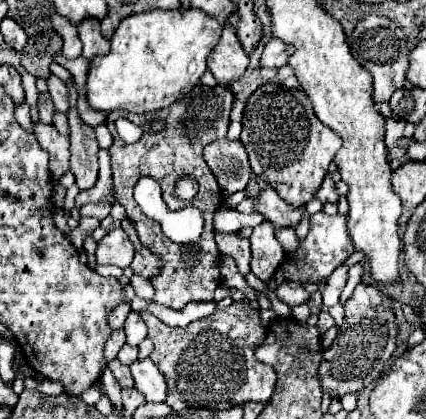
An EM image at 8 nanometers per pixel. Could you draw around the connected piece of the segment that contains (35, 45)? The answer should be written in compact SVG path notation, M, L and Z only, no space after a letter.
M47 30L47 34L35 34L35 38L27 40L27 46L21 54L21 66L33 74L35 78L49 78L51 76L51 62L61 52L63 38L57 30Z

